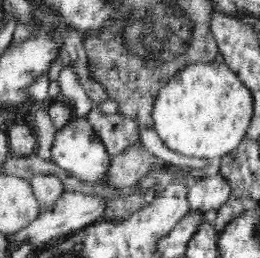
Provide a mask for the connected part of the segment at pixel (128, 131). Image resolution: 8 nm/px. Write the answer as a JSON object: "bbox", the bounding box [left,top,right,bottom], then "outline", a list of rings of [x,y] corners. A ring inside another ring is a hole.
{"bbox":[85,105,140,157],"outline":[[[93,105],[92,110],[88,111],[85,119],[96,131],[96,134],[104,141],[108,153],[111,157],[120,154],[124,148],[131,144],[140,144],[137,135],[138,124],[134,119],[126,117],[117,112],[115,114],[104,114],[100,106]]]}

